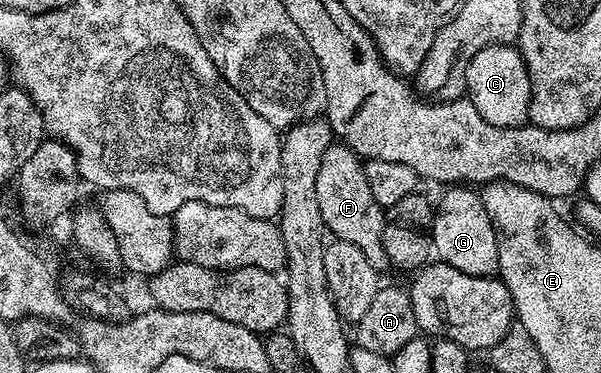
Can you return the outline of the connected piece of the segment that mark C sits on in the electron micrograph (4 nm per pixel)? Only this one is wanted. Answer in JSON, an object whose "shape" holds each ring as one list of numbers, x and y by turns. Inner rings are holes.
{"shape":[[492,43,490,47,479,49,479,53,475,53,475,57,471,57,471,61,466,63,464,76,467,98,475,105,475,109,479,109,479,117,483,117,483,121,487,121,493,127,524,127,529,123,529,106,533,96,531,77,516,46]]}

